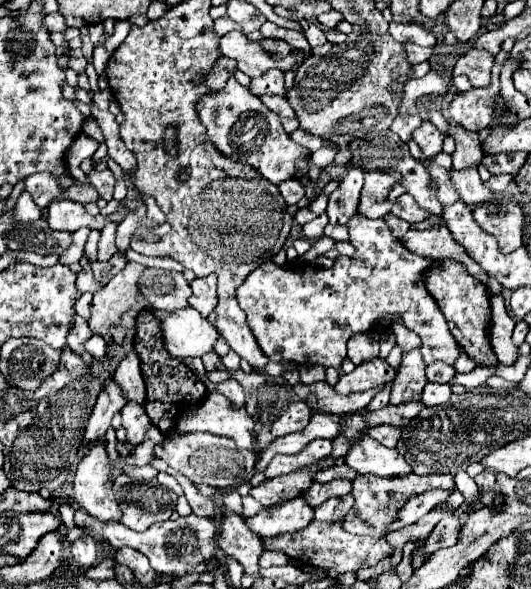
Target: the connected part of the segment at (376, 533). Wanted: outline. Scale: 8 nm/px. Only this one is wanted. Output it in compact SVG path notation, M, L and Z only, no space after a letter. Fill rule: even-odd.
M364 474L354 480L354 490L352 496L356 498L354 508L346 514L344 518L344 530L352 534L372 534L374 538L380 538L390 522L394 522L394 514L398 508L404 506L412 496L418 496L426 490L440 488L440 490L454 490L454 476L450 474L432 474L432 476L418 476L418 474L408 474L402 478L380 478L374 474Z

